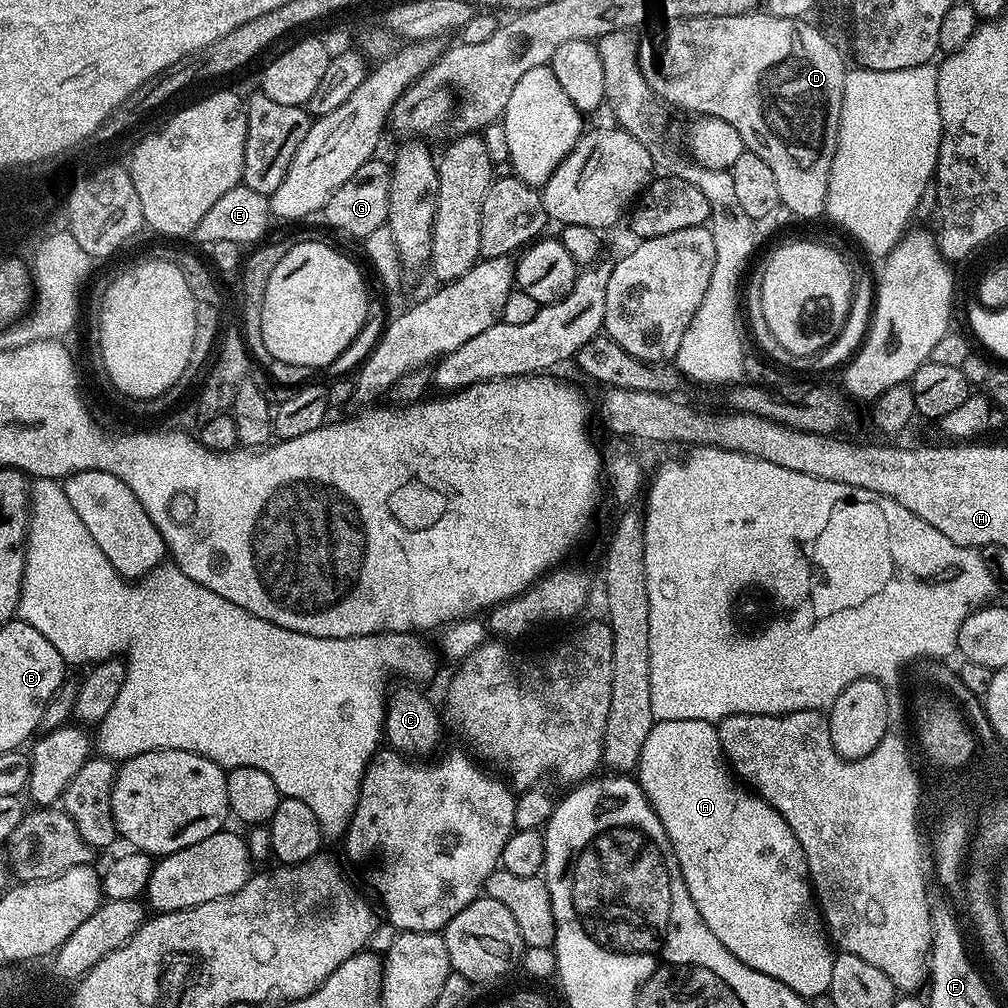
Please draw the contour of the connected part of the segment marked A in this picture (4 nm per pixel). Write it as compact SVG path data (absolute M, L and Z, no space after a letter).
M656 720L652 729L646 737L645 745L642 746L640 761L638 765L638 779L640 788L646 794L652 809L658 814L666 834L670 838L670 846L678 858L678 866L682 878L686 882L686 890L690 892L690 898L694 906L698 906L698 914L702 914L702 922L710 926L714 938L734 954L746 966L782 982L790 990L805 998L823 996L828 992L830 978L834 970L834 945L828 935L824 917L820 915L815 895L812 890L812 882L808 879L808 859L790 826L761 796L749 790L743 783L734 779L734 773L724 758L724 751L720 745L720 739L716 733L717 725L711 720Z

